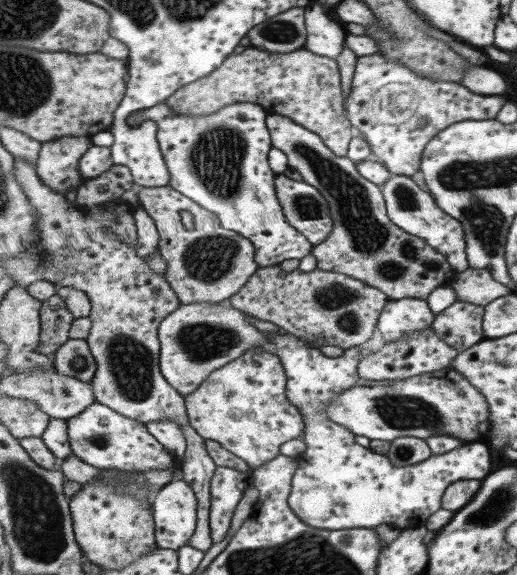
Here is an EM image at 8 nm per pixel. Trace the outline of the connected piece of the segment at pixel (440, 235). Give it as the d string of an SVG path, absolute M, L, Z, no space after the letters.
M393 175L387 183L381 186L387 202L388 214L399 227L423 238L437 251L446 255L457 272L467 271L470 268L470 260L466 252L466 235L462 223L440 208L435 196L428 189L424 189L417 182L417 178Z

